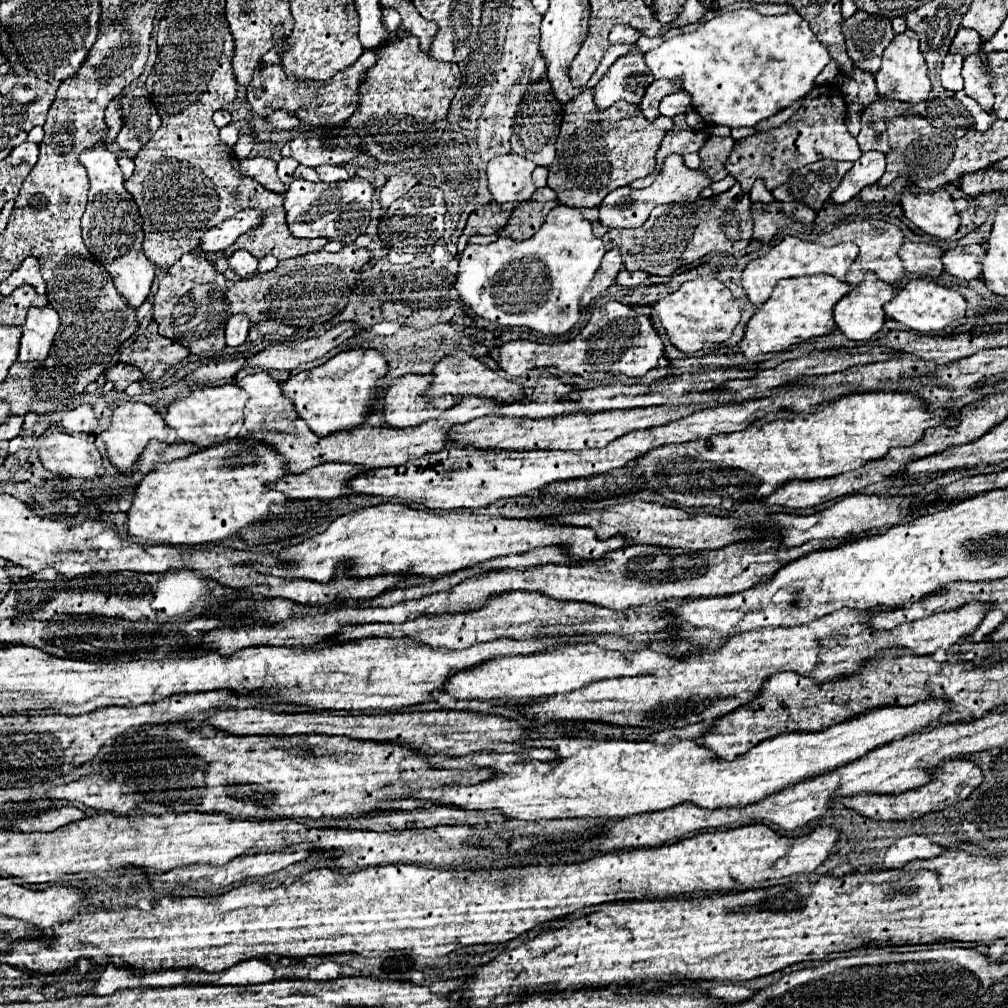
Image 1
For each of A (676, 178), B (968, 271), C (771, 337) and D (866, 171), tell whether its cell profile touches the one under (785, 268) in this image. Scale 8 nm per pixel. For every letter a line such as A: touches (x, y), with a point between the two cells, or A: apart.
A: apart
B: apart
C: touches (800, 276)
D: apart

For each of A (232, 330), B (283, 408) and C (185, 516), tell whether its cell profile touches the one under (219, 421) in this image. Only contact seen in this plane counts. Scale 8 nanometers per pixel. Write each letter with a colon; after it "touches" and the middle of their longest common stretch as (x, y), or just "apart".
A: apart
B: touches (245, 403)
C: touches (216, 444)

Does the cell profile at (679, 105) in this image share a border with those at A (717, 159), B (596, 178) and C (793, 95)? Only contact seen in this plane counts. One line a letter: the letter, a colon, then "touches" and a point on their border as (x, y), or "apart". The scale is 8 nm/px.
A: apart
B: touches (666, 115)
C: touches (688, 95)

